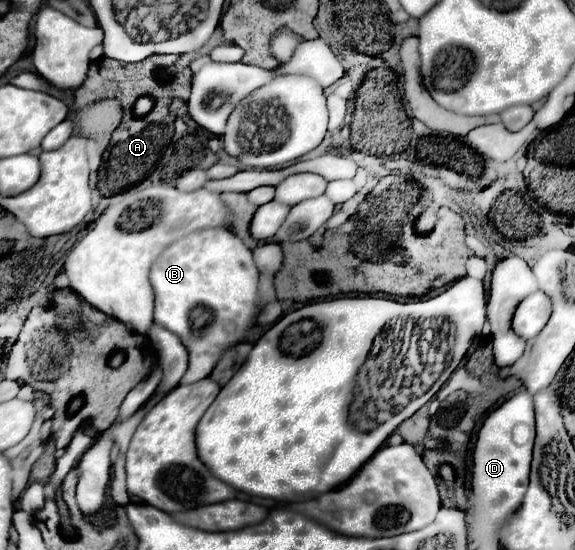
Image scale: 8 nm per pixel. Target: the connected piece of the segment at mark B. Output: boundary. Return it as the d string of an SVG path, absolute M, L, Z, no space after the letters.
M205 228L175 240L151 266L149 280L155 292L155 324L181 336L183 344L191 352L189 368L181 378L181 384L193 384L207 378L223 352L241 342L245 338L245 332L255 326L255 316L259 310L255 304L259 272L253 262L251 250L239 236L235 236L227 228Z

